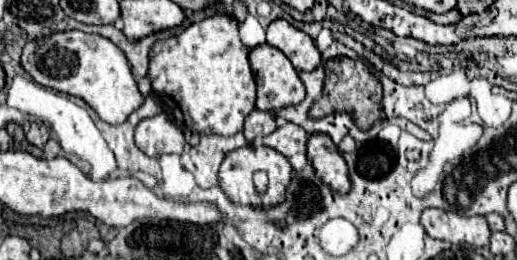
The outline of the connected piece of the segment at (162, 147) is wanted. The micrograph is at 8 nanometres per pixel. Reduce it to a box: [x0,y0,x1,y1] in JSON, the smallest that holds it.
[135,113,185,157]

